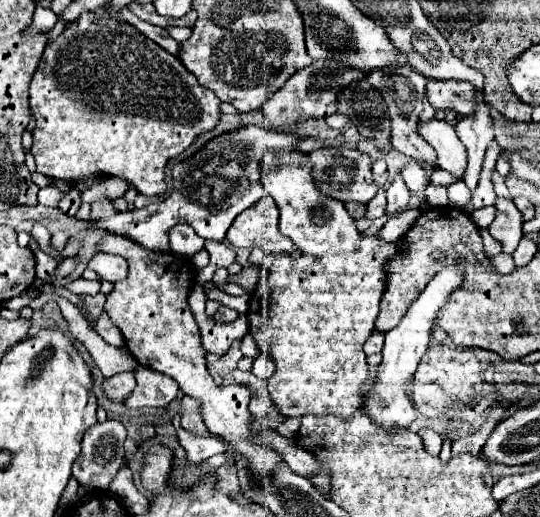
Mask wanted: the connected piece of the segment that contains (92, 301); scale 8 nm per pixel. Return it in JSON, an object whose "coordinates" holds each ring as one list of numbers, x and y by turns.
{"coordinates":[[80,295,80,311,84,319,94,327,98,317,104,313,104,295]]}

